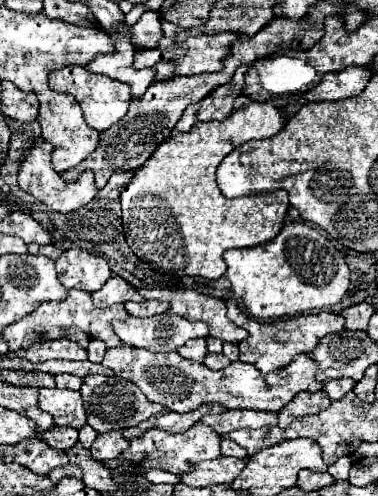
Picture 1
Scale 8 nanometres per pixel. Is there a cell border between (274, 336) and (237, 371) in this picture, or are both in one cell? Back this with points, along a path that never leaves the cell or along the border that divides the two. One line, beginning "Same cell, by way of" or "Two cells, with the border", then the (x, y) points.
Two cells, with the border (240, 360), (252, 364), (260, 372), (268, 373), (284, 368), (298, 354), (307, 353)

